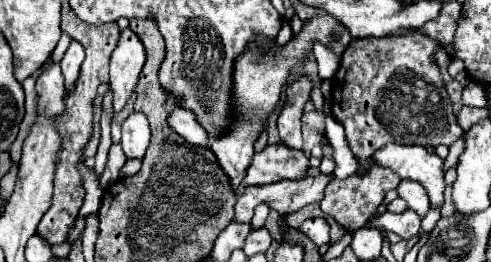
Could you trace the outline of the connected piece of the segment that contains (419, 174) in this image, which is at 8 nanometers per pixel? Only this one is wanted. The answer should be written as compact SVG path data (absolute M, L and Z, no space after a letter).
M389 144L377 150L373 156L375 164L391 168L401 178L413 178L421 182L429 194L431 206L443 204L443 190L445 190L445 168L443 158L435 152L429 152L421 146L399 146Z

